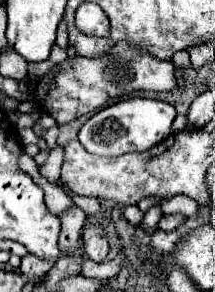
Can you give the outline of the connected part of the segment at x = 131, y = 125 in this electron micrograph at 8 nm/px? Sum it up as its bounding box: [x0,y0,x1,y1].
[78,98,176,156]

